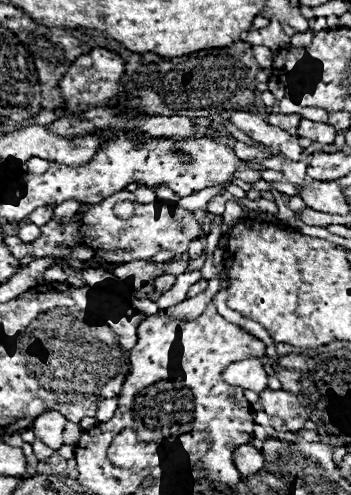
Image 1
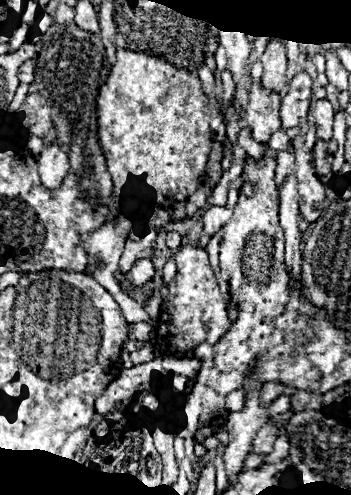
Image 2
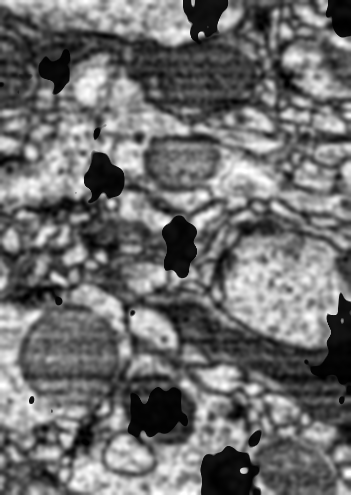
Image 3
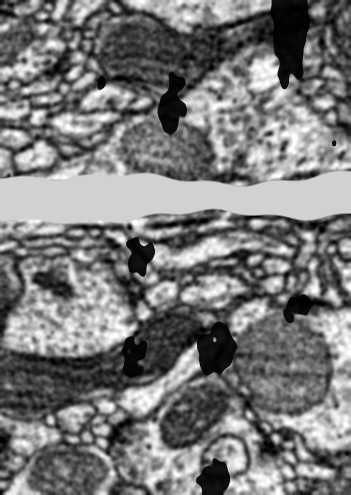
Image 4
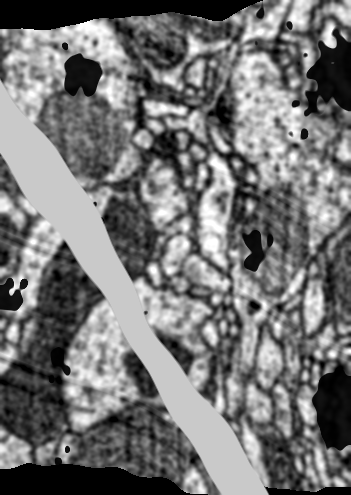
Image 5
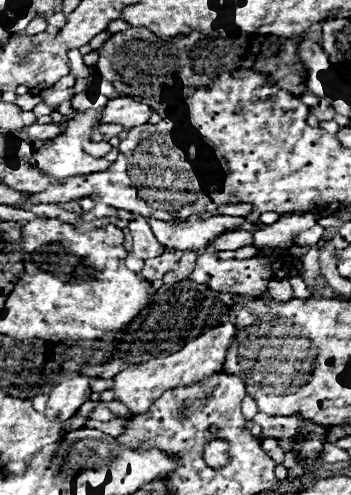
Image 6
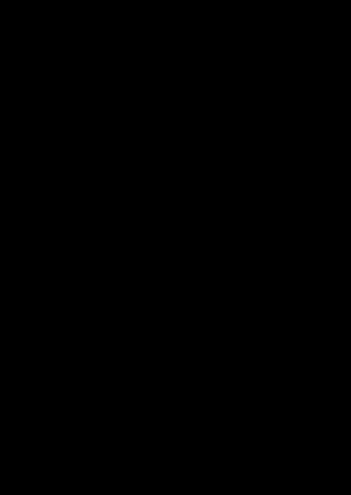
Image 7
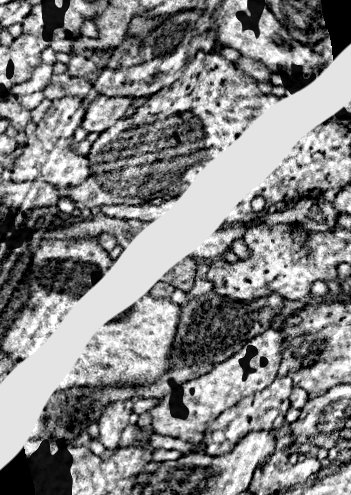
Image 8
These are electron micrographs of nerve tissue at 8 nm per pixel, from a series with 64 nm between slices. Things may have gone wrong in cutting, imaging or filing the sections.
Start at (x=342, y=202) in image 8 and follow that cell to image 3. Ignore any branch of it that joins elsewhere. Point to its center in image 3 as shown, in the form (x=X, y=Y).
(x=11, y=239)

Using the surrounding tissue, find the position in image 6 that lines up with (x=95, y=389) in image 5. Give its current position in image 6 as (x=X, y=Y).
(x=35, y=308)

